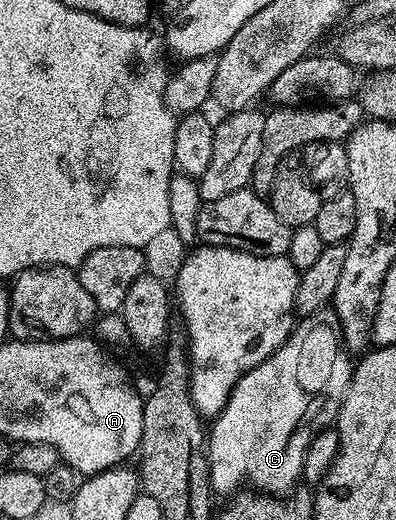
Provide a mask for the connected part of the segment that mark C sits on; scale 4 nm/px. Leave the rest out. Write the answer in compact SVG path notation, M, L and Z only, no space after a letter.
M324 315L303 318L303 320L293 328L292 334L285 339L284 345L278 347L278 351L274 351L266 360L258 363L258 367L254 367L248 373L241 375L238 383L232 389L232 393L228 396L226 407L222 407L222 411L217 417L211 418L210 428L206 433L206 456L208 459L208 480L213 494L220 495L220 493L228 493L227 495L235 495L245 487L249 490L267 493L281 499L287 498L289 495L295 493L301 484L300 476L304 473L304 460L308 457L308 448L311 447L312 440L314 440L327 425L329 428L329 426L335 422L336 416L340 414L344 396L348 390L349 383L352 381L353 368L353 358L344 347L344 340L342 339L335 320L328 318L327 321Z

